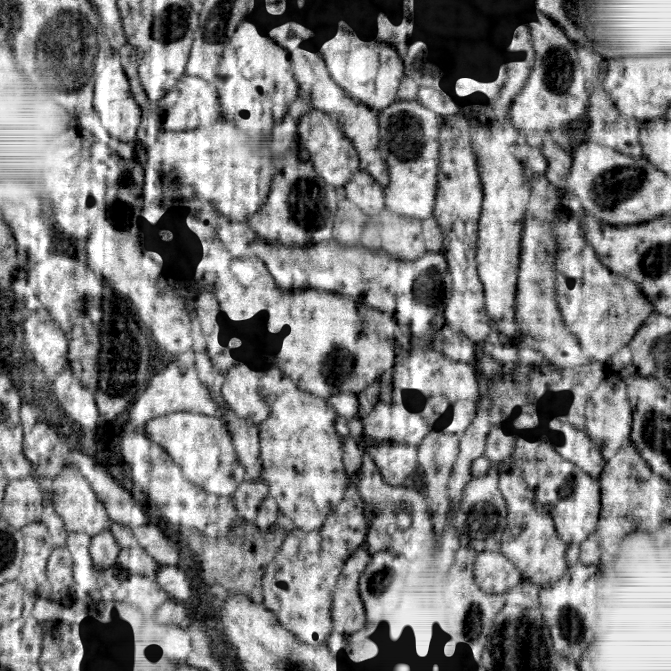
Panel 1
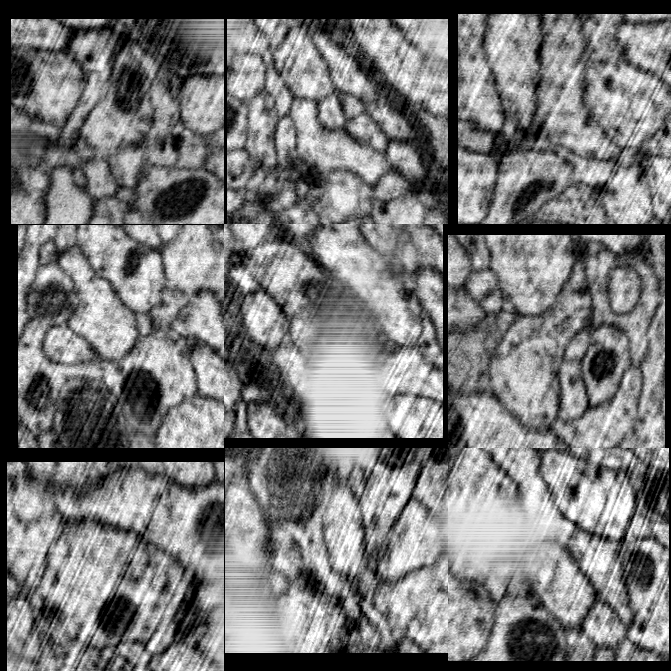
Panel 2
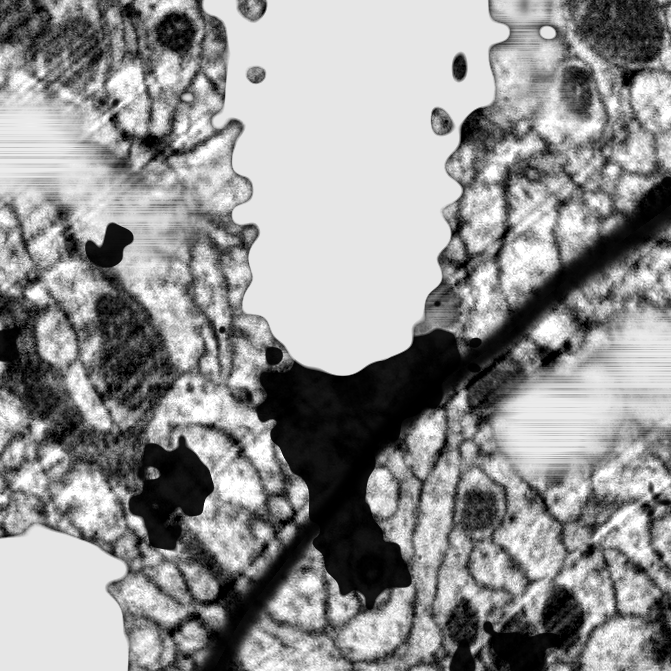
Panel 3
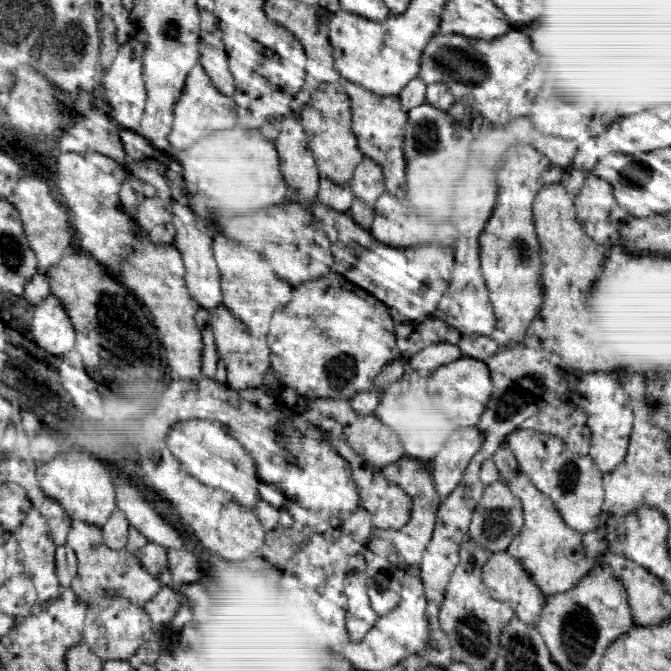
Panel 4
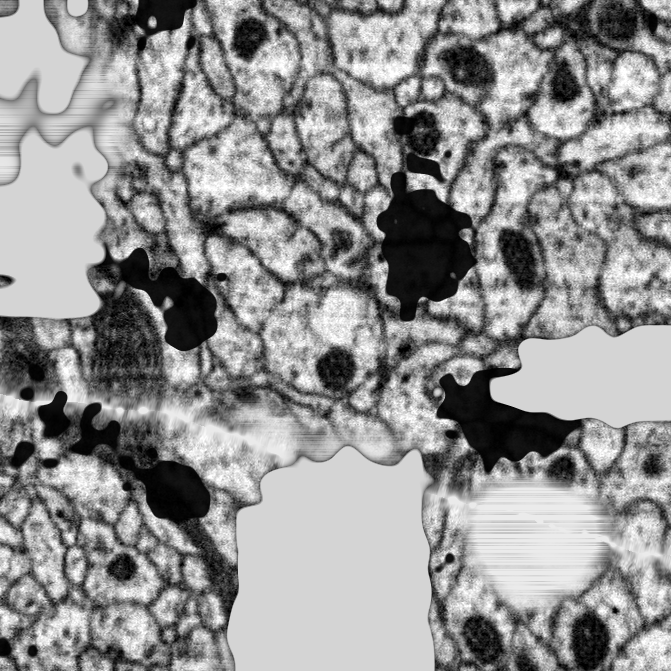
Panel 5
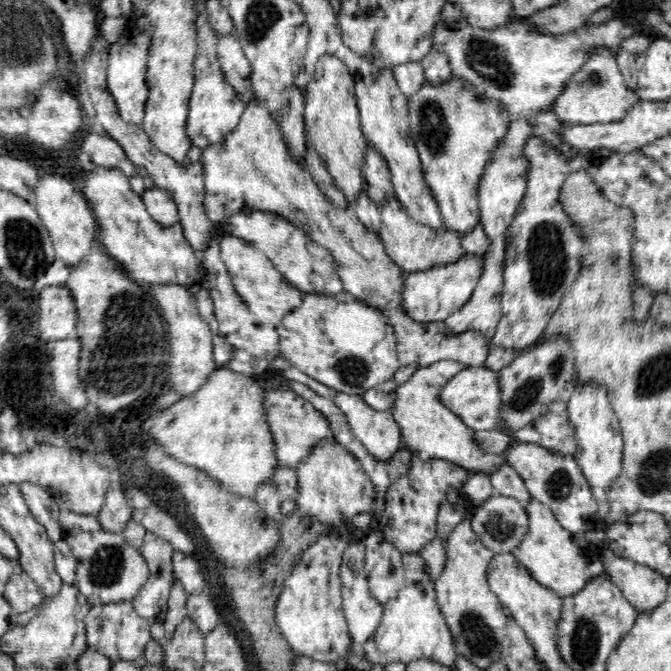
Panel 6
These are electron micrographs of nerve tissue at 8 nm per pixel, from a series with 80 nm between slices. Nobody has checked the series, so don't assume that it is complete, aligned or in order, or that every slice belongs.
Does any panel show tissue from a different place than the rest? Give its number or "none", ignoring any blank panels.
none

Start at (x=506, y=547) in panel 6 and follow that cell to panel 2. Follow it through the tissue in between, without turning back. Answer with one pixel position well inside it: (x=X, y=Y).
(x=53, y=299)

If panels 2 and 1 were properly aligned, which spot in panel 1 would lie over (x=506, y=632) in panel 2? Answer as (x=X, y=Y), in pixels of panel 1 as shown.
(x=284, y=188)

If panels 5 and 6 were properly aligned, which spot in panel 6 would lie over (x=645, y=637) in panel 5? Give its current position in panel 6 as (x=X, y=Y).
(x=636, y=633)

